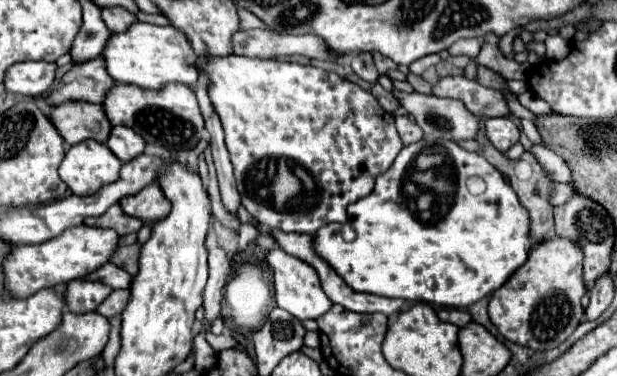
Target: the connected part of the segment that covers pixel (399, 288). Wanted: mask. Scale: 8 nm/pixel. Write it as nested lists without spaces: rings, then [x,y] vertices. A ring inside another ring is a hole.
[[[457,143],[448,144],[451,147],[447,147],[447,159],[451,159],[451,189],[445,191],[445,193],[439,193],[433,189],[433,193],[419,193],[417,197],[411,197],[411,195],[405,195],[403,193],[403,181],[405,181],[405,173],[411,165],[411,161],[405,161],[407,165],[403,165],[401,161],[401,153],[397,155],[397,159],[393,161],[393,165],[387,169],[387,173],[379,175],[377,177],[377,183],[375,183],[375,189],[367,195],[367,197],[361,197],[359,201],[351,203],[347,207],[347,223],[355,229],[355,239],[353,241],[345,241],[343,235],[341,235],[341,225],[339,223],[329,223],[325,225],[323,229],[319,229],[317,233],[317,241],[315,241],[315,251],[325,259],[329,261],[329,265],[343,277],[343,281],[353,287],[355,291],[361,291],[361,293],[373,293],[373,295],[383,295],[383,297],[399,297],[399,299],[405,299],[405,301],[423,301],[423,303],[433,303],[433,305],[439,305],[439,307],[455,307],[455,309],[465,309],[473,303],[477,303],[479,299],[491,295],[493,291],[497,291],[499,287],[503,287],[503,283],[507,283],[507,277],[511,277],[511,273],[515,273],[525,261],[527,261],[527,255],[529,255],[529,247],[531,247],[531,241],[529,241],[529,227],[531,227],[531,219],[527,215],[527,209],[523,209],[523,205],[519,203],[519,197],[515,195],[515,191],[511,189],[511,185],[505,181],[505,177],[481,155],[477,153],[469,153],[465,151],[463,147],[459,147]],[[469,177],[481,177],[485,179],[487,183],[487,189],[483,195],[471,195],[465,187],[465,181]]]

